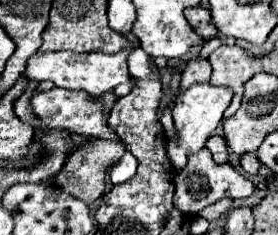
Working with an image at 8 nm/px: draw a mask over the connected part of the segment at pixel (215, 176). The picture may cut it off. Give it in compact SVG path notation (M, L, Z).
M203 147L197 153L191 153L187 159L187 165L181 169L181 173L175 177L175 207L185 211L187 215L197 215L203 207L217 203L223 197L229 199L243 199L249 197L255 189L255 183L251 179L247 179L245 175L241 175L239 171L235 171L229 163L225 165L217 165L211 157L211 153Z

